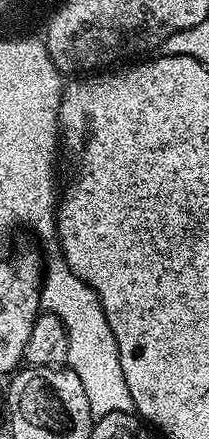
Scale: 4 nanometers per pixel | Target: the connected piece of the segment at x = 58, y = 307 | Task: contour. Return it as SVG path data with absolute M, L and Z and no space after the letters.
M56 256L53 262L47 263L44 286L40 290L40 304L45 311L55 312L57 316L64 319L64 327L68 333L67 365L78 376L78 380L85 383L86 400L90 400L92 415L101 418L110 412L133 413L136 405L130 396L130 388L126 388L126 372L122 372L122 360L109 356L103 366L96 348L94 327L104 337L104 346L108 352L115 351L116 348L114 332L110 332L106 312L100 309L100 301L94 288L90 288L83 279L75 277L63 257Z

